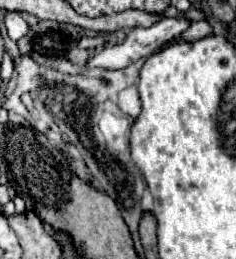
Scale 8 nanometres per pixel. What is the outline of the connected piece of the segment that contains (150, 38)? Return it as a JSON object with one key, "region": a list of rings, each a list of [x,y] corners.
{"region":[[[175,16],[175,18],[163,18],[149,28],[133,28],[123,44],[103,48],[97,56],[89,60],[87,68],[93,66],[113,68],[113,70],[125,68],[135,60],[147,58],[165,44],[177,40],[189,28],[189,24],[191,22],[185,16]]]}

